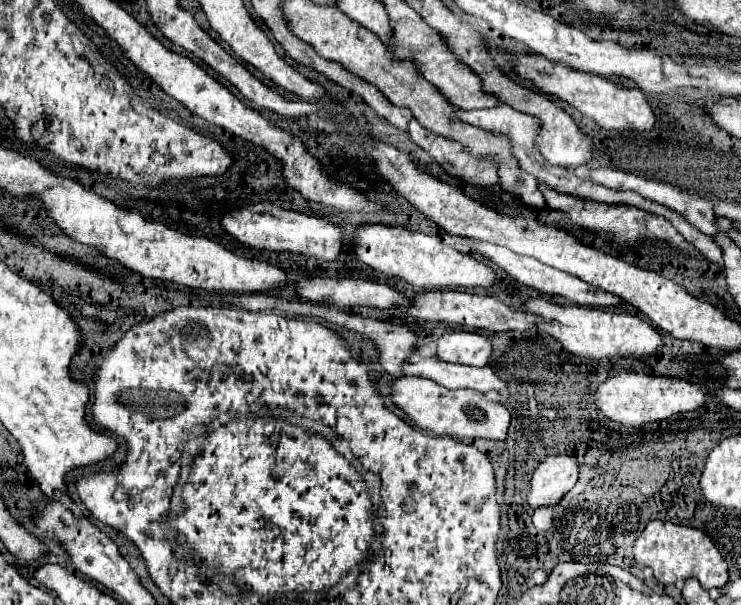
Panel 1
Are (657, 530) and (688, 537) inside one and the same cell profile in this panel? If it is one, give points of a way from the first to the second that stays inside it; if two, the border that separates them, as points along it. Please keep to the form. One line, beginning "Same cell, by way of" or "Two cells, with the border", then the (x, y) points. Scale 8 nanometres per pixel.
Same cell, by way of (680, 535)

